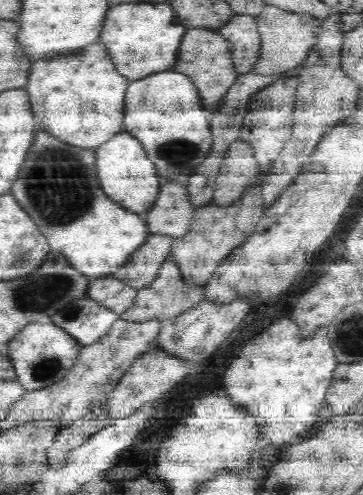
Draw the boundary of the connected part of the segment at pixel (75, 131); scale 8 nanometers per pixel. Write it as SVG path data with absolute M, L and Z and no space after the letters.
M90 44L78 54L62 54L56 58L44 58L33 64L26 88L30 93L30 104L36 120L42 122L43 134L52 134L64 142L79 148L98 149L104 142L124 130L124 94L128 78L124 78L108 58L106 46Z

